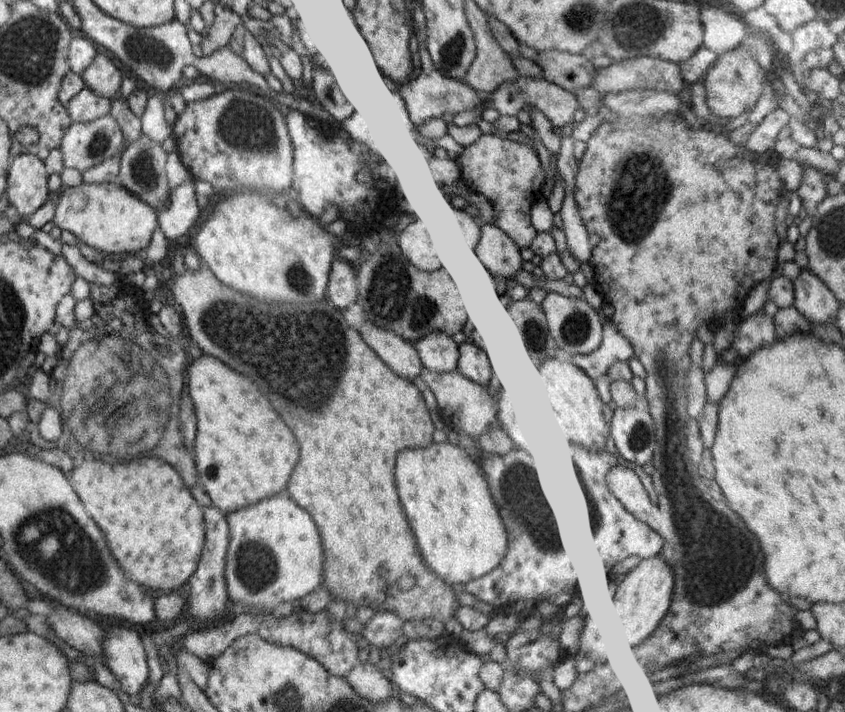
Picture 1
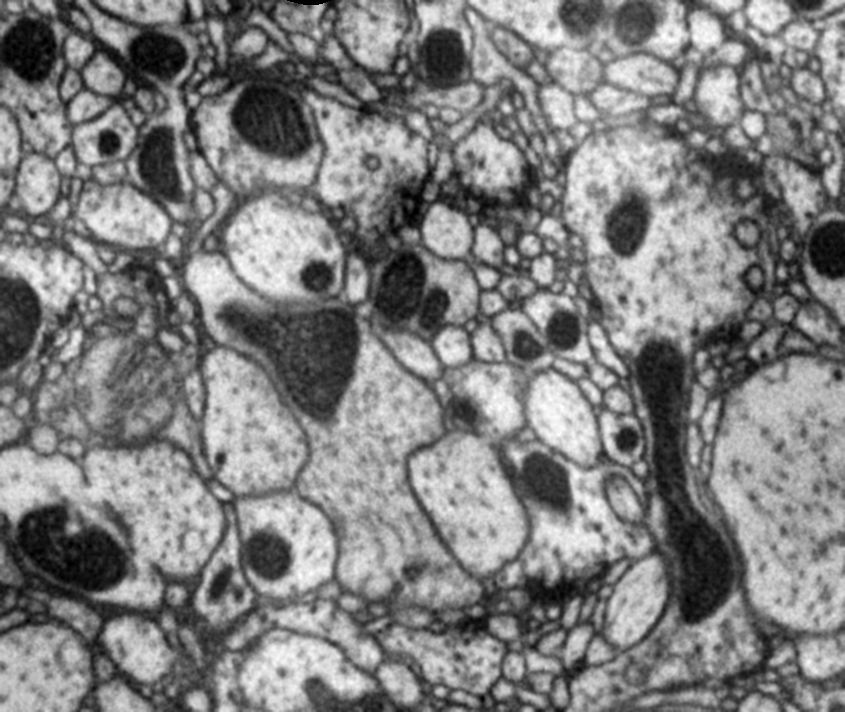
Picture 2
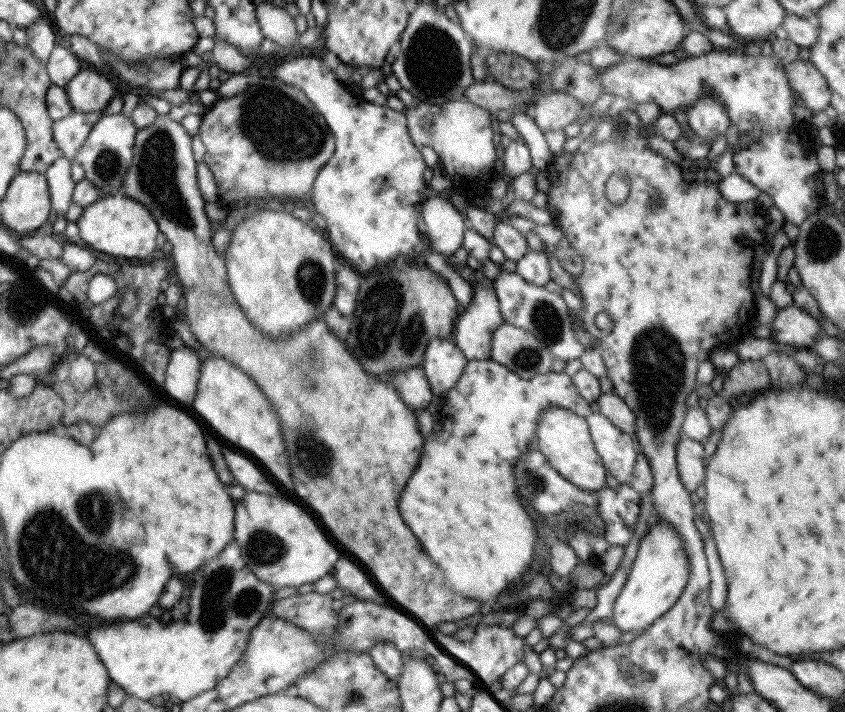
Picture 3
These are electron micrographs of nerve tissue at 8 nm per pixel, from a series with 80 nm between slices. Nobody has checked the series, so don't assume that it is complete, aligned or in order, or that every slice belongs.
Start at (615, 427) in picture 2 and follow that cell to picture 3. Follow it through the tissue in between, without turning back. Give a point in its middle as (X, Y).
(618, 452)

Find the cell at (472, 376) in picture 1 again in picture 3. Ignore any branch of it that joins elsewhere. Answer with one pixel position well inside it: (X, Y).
(474, 334)

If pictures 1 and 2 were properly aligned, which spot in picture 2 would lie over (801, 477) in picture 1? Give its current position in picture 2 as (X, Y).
(799, 477)

